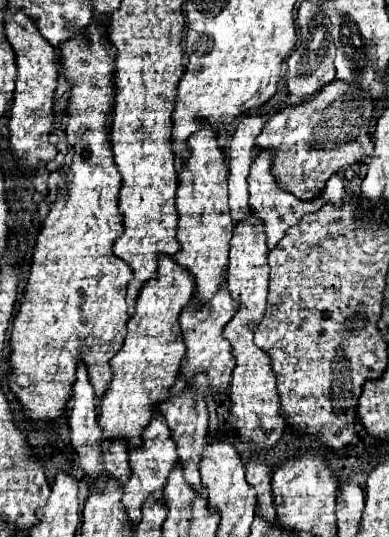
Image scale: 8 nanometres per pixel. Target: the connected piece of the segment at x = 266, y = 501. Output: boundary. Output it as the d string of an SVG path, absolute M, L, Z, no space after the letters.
M254 455L246 467L246 481L254 487L260 515L270 521L276 521L276 511L272 503L272 489L270 489L270 469L260 461L258 455Z

